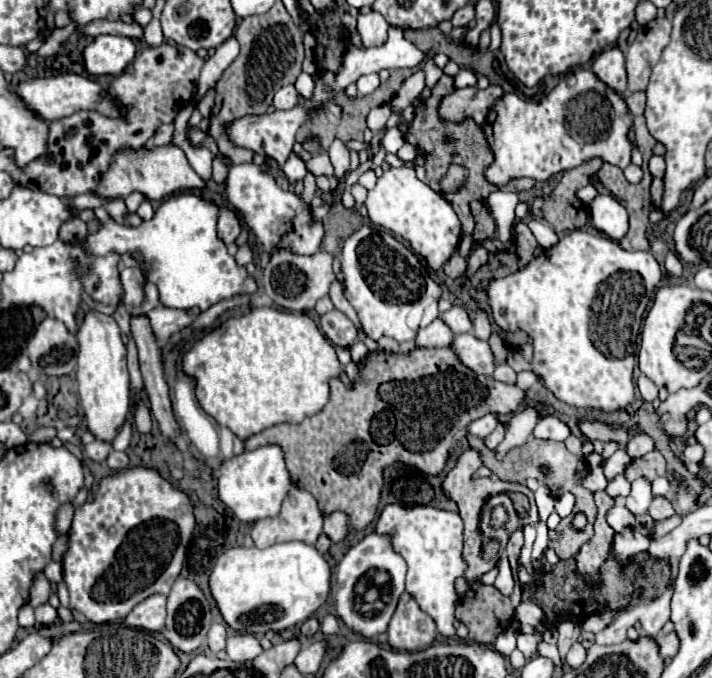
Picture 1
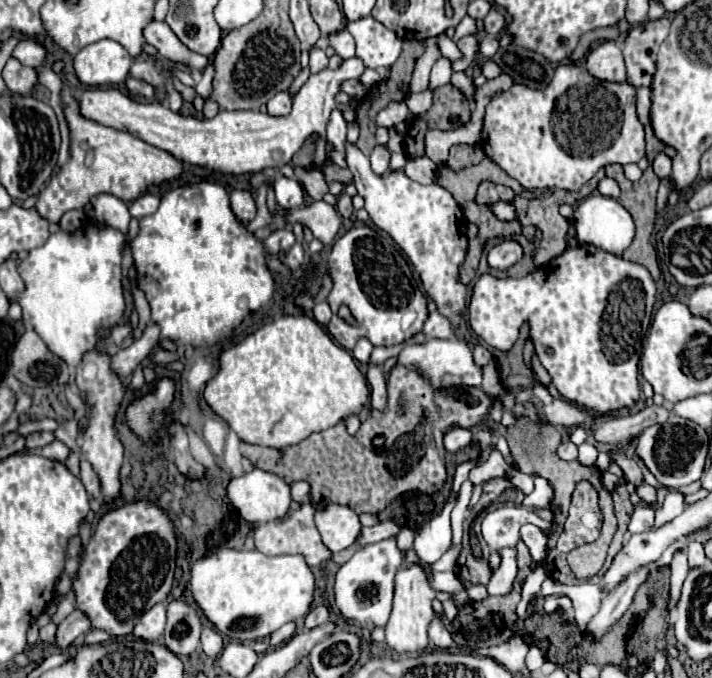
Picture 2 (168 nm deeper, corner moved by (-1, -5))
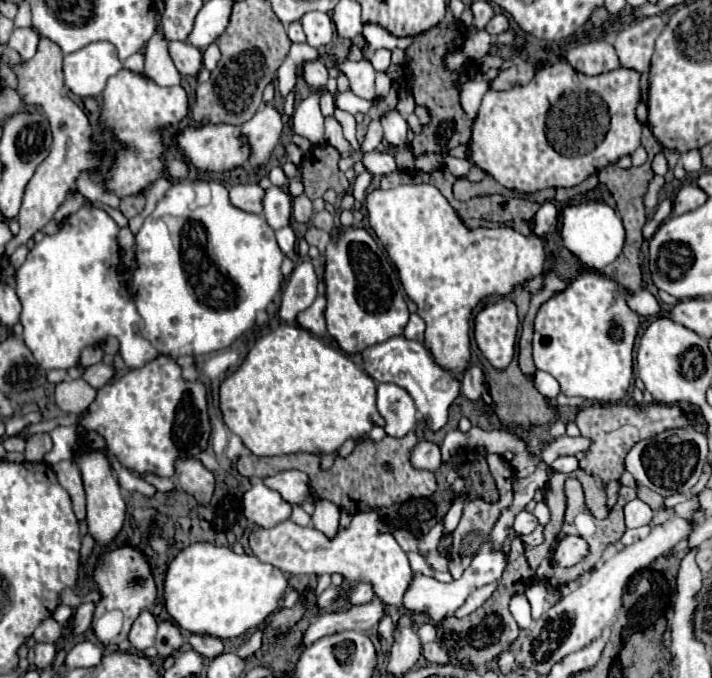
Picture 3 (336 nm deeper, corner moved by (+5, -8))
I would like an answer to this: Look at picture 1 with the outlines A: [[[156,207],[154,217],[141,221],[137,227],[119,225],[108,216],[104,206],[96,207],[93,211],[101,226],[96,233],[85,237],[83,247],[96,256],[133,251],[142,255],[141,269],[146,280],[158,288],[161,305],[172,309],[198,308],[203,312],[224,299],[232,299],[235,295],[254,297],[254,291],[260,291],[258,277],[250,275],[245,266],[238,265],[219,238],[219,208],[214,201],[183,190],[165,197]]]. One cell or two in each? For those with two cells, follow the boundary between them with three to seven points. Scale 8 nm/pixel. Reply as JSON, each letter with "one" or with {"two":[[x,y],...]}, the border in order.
{"A":"one"}

